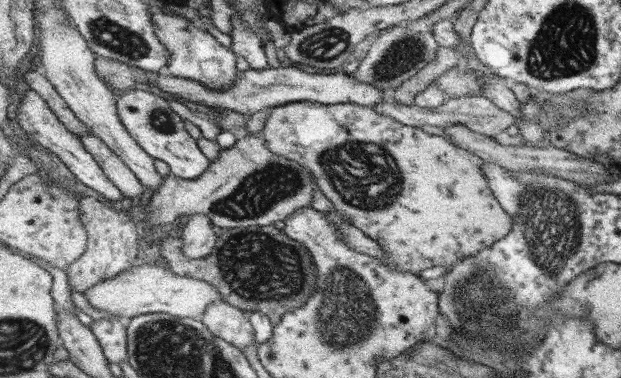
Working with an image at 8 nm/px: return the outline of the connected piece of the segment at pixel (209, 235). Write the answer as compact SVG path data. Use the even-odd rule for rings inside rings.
M194 214L183 228L183 253L189 258L203 260L213 252L219 236L220 231L213 225L210 217Z

